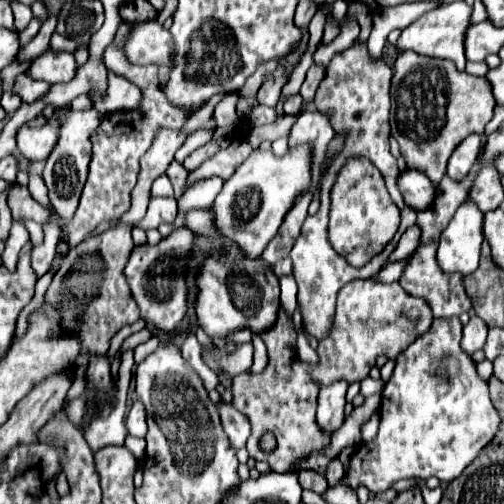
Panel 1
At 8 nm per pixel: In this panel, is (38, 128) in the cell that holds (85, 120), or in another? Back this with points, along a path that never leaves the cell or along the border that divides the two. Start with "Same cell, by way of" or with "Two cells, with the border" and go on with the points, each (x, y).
Two cells, with the border (43, 164), (49, 158), (49, 155), (51, 155), (51, 153), (54, 151), (54, 148), (57, 146), (60, 131), (60, 117)

